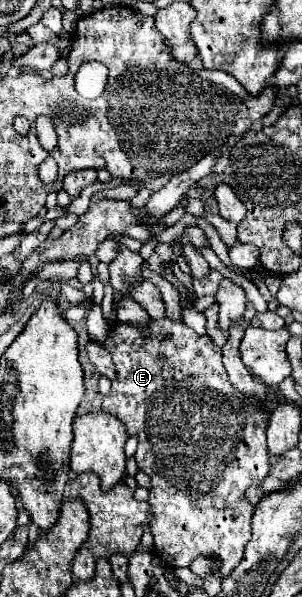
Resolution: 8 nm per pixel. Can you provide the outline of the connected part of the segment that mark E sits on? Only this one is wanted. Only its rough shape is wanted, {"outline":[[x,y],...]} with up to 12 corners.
{"outline":[[183,320],[113,324],[103,396],[137,436],[167,568],[251,540],[273,406]]}

